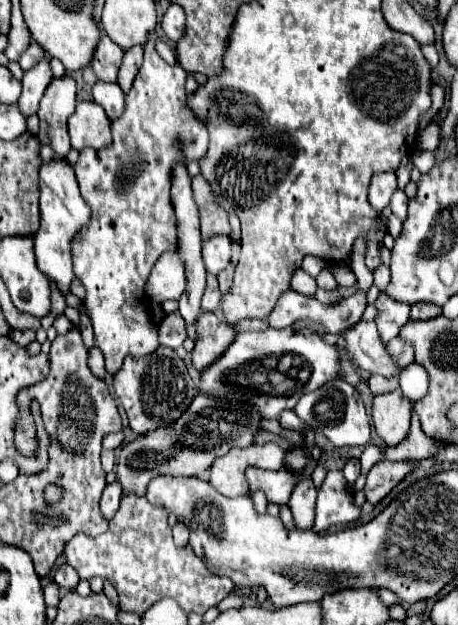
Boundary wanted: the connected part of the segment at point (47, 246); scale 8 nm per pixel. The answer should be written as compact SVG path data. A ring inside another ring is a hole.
M48 161L42 165L40 171L40 229L34 235L36 241L36 259L40 271L56 283L60 293L66 297L70 293L70 285L74 281L74 267L72 267L72 243L84 227L90 223L90 207L82 199L76 183L74 169L62 161Z

